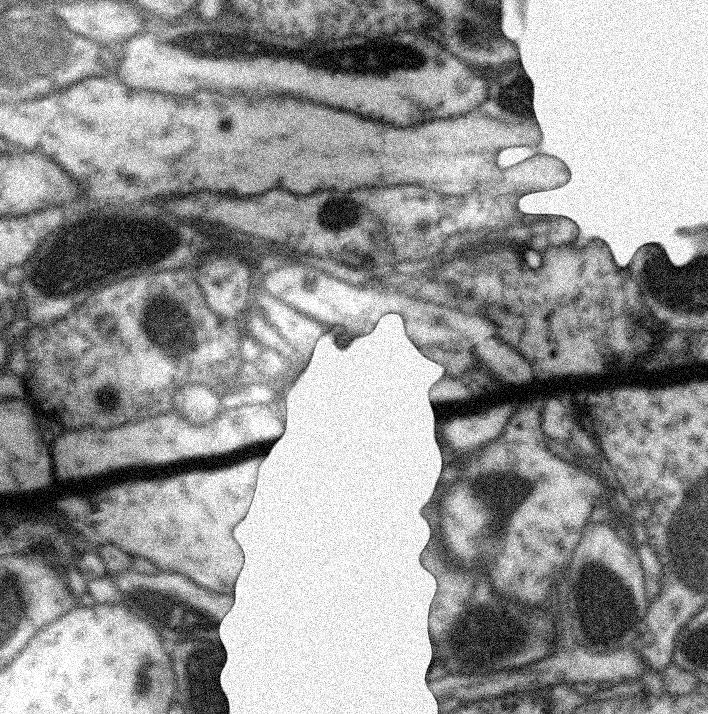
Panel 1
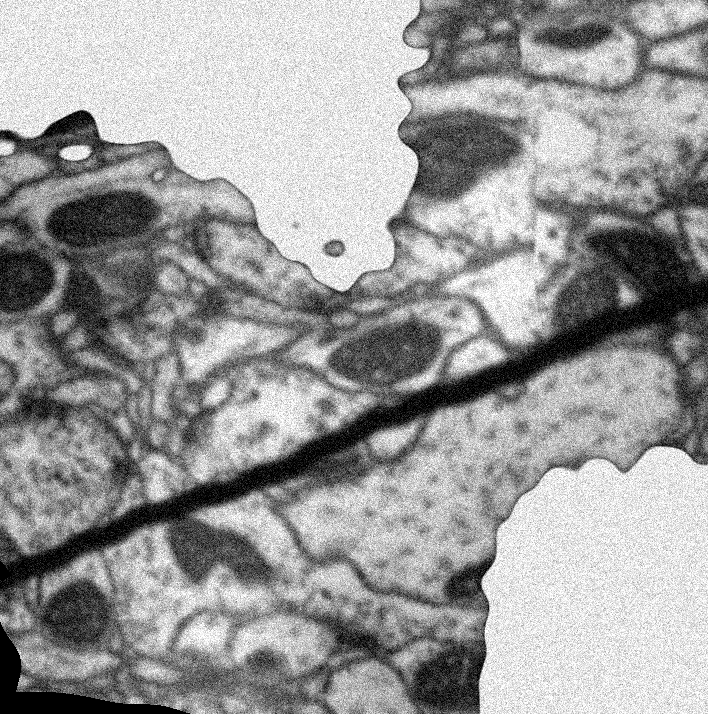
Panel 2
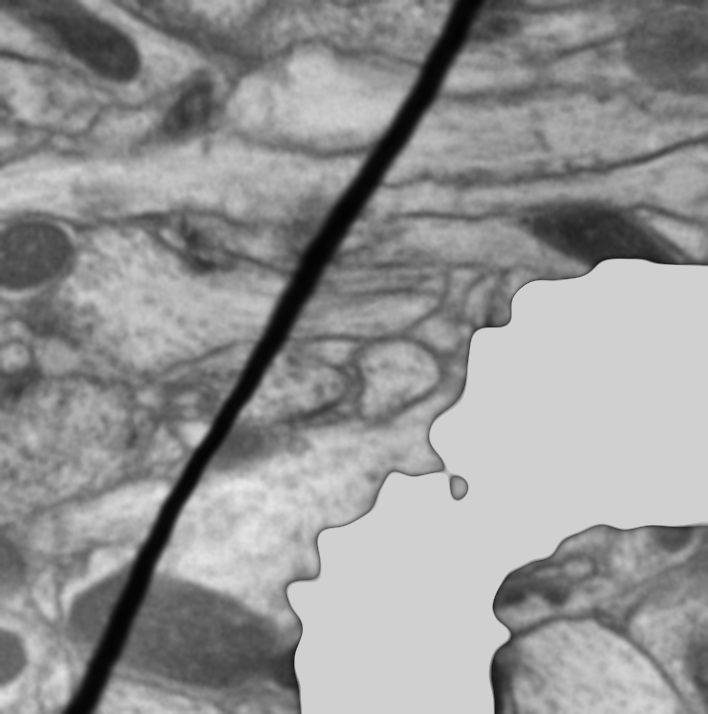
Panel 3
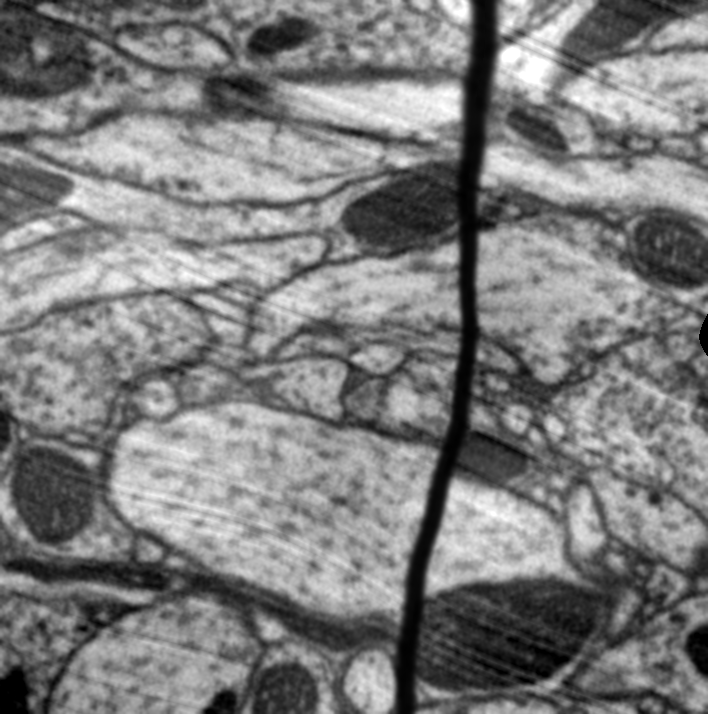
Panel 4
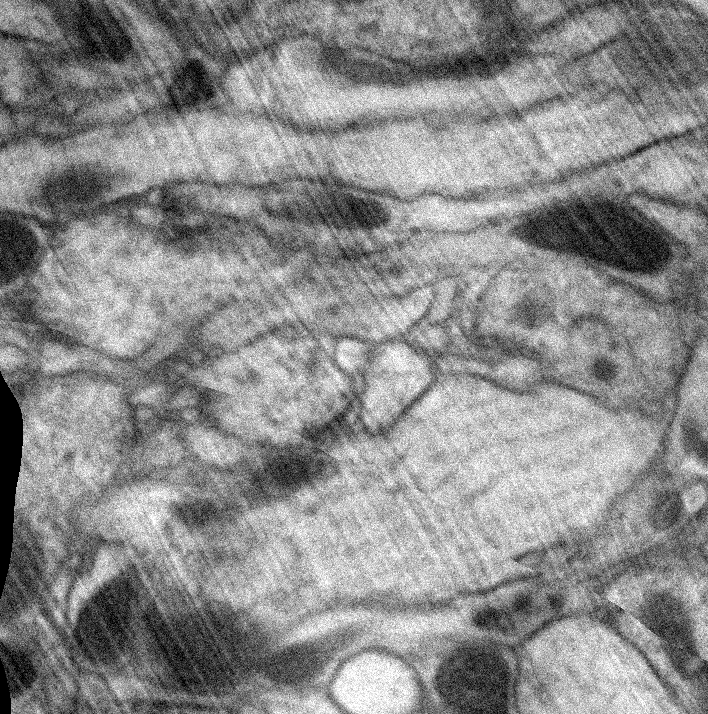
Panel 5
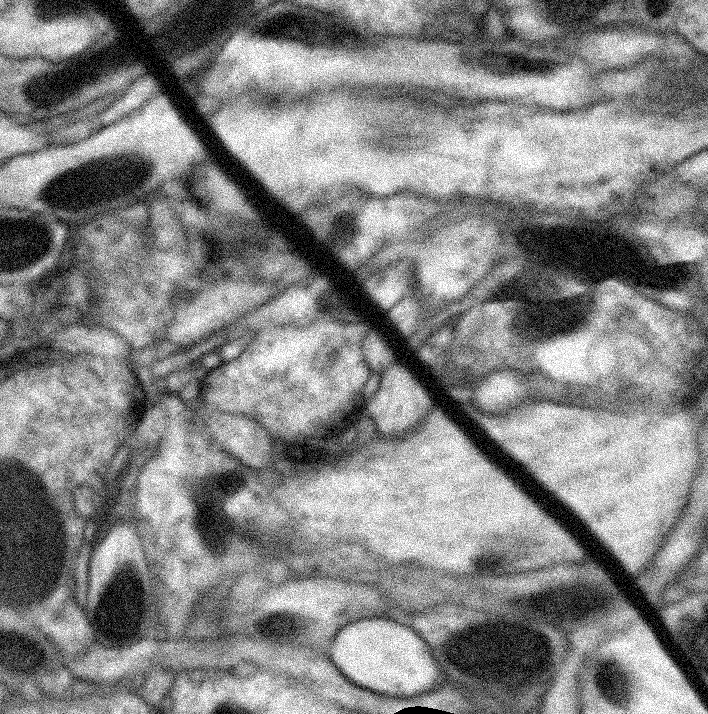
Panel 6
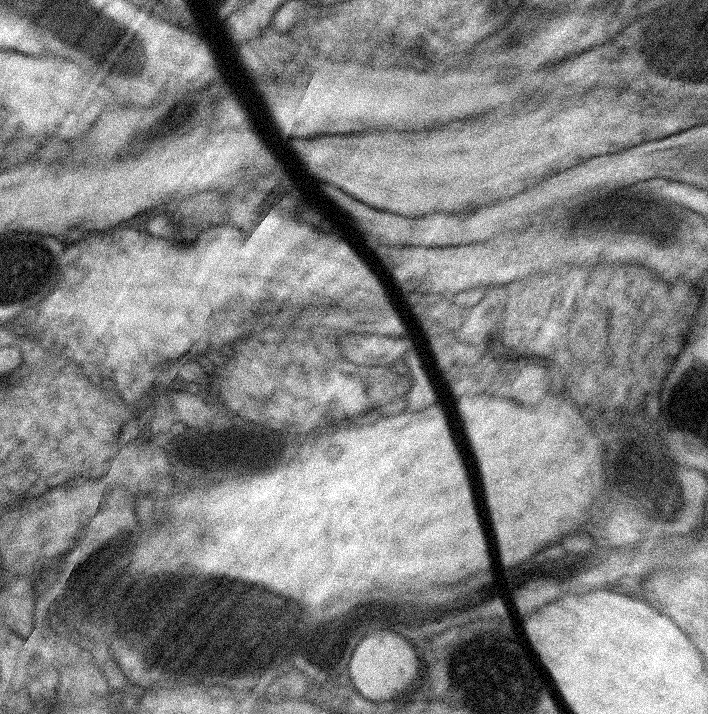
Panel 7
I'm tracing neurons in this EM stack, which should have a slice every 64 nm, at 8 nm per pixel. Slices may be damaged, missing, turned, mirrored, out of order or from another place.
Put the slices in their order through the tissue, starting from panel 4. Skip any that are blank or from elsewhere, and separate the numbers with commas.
4, 7, 3, 5, 1, 6, 2

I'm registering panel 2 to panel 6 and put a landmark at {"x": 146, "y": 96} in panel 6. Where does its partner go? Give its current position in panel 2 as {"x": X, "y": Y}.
{"x": 148, "y": 148}

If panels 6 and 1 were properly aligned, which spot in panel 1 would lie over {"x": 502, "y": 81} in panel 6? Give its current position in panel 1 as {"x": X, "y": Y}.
{"x": 199, "y": 61}

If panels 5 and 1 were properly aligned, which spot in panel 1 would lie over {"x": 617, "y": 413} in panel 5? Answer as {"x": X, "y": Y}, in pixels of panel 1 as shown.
{"x": 101, "y": 445}

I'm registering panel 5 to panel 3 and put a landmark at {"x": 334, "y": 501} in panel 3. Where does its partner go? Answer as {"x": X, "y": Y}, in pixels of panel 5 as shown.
{"x": 352, "y": 520}

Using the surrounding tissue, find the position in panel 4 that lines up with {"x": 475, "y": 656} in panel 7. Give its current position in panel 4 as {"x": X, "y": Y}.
{"x": 298, "y": 678}

